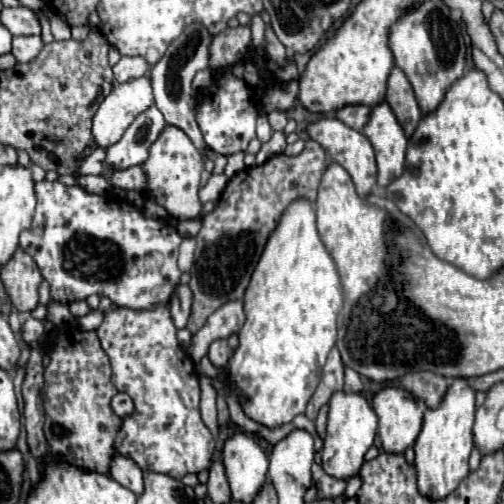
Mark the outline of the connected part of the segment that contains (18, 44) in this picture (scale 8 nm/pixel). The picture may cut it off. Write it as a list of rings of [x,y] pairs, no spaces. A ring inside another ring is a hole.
[[[18,35],[12,39],[12,55],[16,61],[32,61],[40,53],[42,45],[40,35]]]

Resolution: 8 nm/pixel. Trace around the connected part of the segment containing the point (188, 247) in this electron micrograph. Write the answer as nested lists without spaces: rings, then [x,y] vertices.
[[[186,237],[180,245],[180,255],[178,255],[178,267],[180,271],[190,271],[192,261],[194,261],[194,249],[196,249],[196,239]]]

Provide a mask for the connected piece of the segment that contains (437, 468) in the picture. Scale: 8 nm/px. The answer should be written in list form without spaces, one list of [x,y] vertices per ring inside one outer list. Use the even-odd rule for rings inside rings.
[[[456,377],[448,387],[448,391],[444,393],[442,403],[436,409],[426,409],[422,431],[414,443],[418,489],[422,495],[446,497],[458,487],[462,477],[466,477],[468,457],[474,447],[474,435],[472,435],[474,413],[476,413],[474,397],[476,397],[476,391],[470,385],[470,381],[466,377]]]

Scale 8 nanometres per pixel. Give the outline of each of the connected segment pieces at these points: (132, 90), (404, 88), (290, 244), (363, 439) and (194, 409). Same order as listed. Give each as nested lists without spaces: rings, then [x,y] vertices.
[[[140,77],[138,81],[114,83],[114,89],[102,101],[94,115],[92,135],[96,145],[104,149],[114,145],[124,135],[134,117],[146,111],[152,103],[154,97],[150,93],[148,77]]]
[[[394,67],[390,71],[386,101],[390,103],[400,125],[404,127],[406,137],[410,137],[410,133],[414,133],[414,129],[422,117],[422,109],[414,97],[414,91],[412,91],[412,85],[410,85],[406,73],[400,67]]]
[[[306,199],[294,201],[294,205],[290,205],[282,215],[278,229],[270,235],[270,241],[252,273],[252,281],[244,295],[246,321],[238,333],[240,343],[228,361],[230,385],[238,391],[240,405],[250,419],[274,429],[304,413],[306,403],[320,381],[326,357],[336,343],[336,317],[342,309],[342,299],[342,285],[334,259],[316,231],[314,207]]]
[[[334,391],[328,401],[328,431],[322,449],[322,467],[332,477],[350,479],[360,471],[366,451],[372,447],[378,427],[378,415],[370,407],[368,399],[362,393],[346,393]]]
[[[156,305],[154,309],[128,309],[118,307],[108,311],[102,325],[96,329],[102,349],[110,357],[112,383],[118,391],[124,391],[134,401],[134,413],[122,419],[116,433],[114,447],[120,455],[132,459],[142,471],[156,471],[182,479],[188,473],[198,473],[208,467],[214,455],[214,437],[200,419],[200,387],[198,377],[188,353],[176,341],[176,327],[170,319],[168,305]]]

